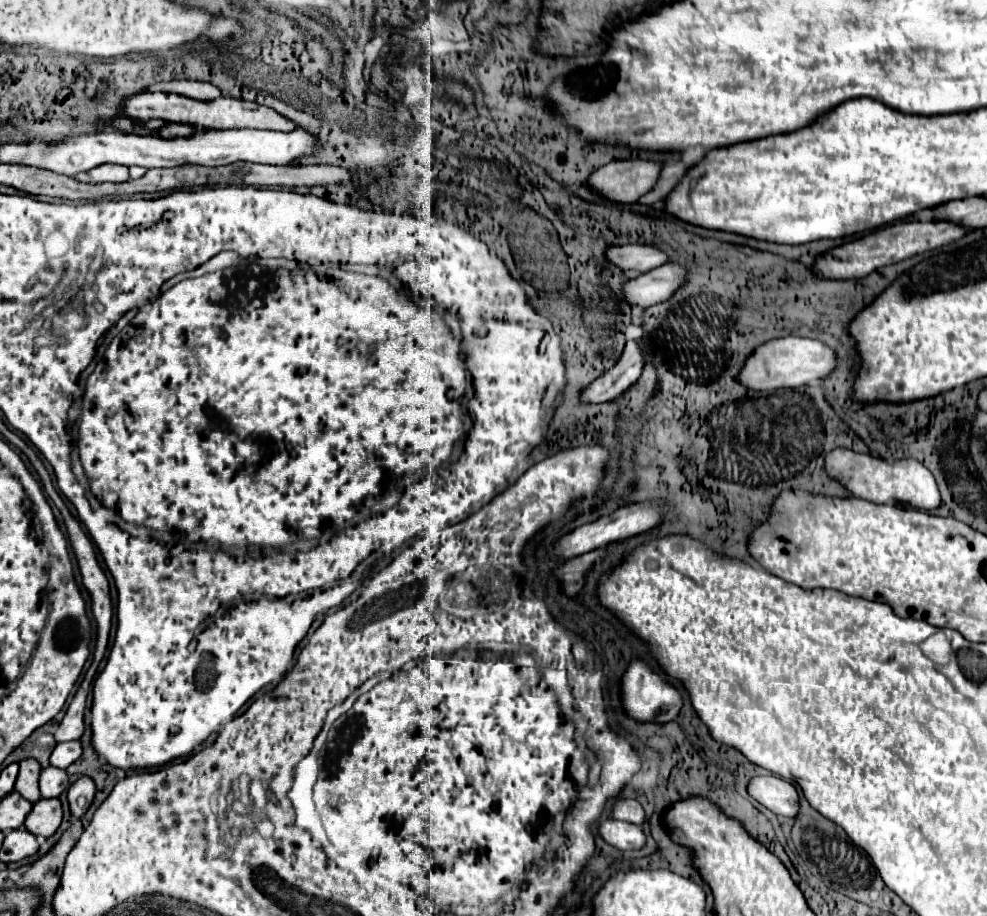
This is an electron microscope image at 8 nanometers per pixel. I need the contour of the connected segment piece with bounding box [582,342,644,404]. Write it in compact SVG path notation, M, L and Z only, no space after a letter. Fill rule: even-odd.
M626 342L626 348L618 364L614 364L610 372L604 372L598 380L594 380L594 384L590 384L590 388L586 388L586 392L582 392L582 402L602 404L614 400L640 378L642 366L644 366L644 356L640 344Z

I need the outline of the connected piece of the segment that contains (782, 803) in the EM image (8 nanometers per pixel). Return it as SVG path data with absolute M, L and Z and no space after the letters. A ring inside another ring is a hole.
M774 774L754 776L748 782L748 794L778 816L794 818L798 814L796 788L790 782L774 776Z

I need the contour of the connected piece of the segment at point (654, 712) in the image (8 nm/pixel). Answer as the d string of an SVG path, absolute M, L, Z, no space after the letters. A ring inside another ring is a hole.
M634 660L628 670L622 676L620 686L620 700L626 716L630 716L636 722L654 722L654 724L666 724L674 720L682 708L682 696L680 692L666 682L664 676L652 672L652 668L646 662Z

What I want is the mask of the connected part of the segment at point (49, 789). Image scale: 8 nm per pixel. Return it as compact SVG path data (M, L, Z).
M54 766L44 768L40 774L40 792L42 798L58 798L64 790L68 790L70 780L64 770L58 770Z

